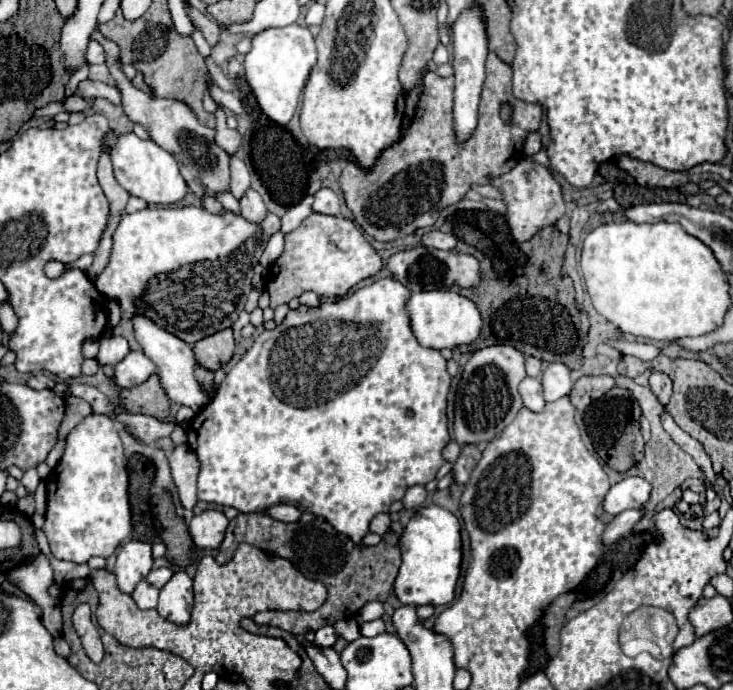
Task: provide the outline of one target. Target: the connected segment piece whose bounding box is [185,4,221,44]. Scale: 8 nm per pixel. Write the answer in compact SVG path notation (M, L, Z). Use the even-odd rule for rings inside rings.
M185 6L185 12L189 14L189 18L193 20L193 24L201 30L201 34L205 36L205 40L207 40L207 44L217 44L217 40L219 40L219 34L221 34L221 26L217 24L217 22L213 22L213 20L209 20L205 14L201 14L197 8L193 8L193 6Z

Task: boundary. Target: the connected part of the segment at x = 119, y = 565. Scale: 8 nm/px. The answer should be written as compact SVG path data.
M131 540L127 542L115 562L115 578L117 578L117 588L125 594L131 594L135 586L149 574L153 566L151 558L151 544Z

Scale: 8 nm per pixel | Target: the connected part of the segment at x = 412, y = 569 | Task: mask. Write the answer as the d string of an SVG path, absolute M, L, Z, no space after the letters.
M425 506L409 520L401 534L403 562L395 580L395 596L405 606L445 606L455 598L455 584L461 572L461 524L459 520L441 506Z

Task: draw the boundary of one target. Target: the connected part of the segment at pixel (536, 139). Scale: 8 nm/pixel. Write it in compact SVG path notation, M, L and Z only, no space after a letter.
M529 132L527 138L525 138L525 154L533 156L539 150L541 150L541 136L539 136L539 132Z

